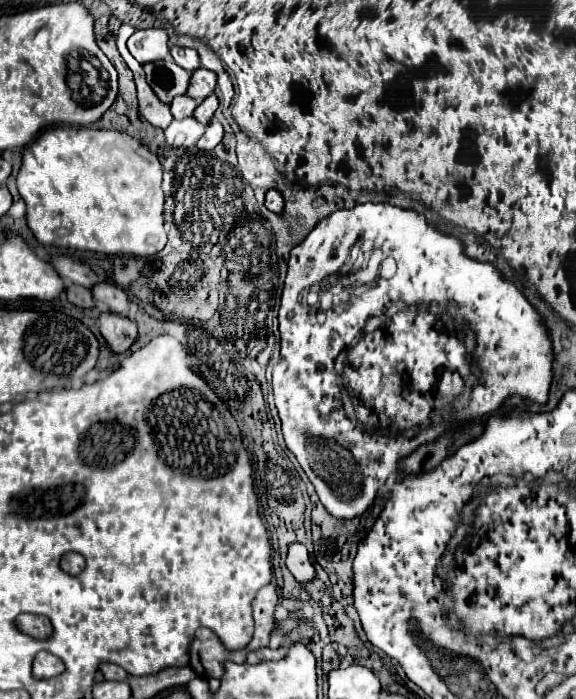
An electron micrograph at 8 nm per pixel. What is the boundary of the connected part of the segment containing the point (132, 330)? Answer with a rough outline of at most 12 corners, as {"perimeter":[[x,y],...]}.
{"perimeter":[[101,312],[99,330],[113,352],[129,350],[137,324]]}

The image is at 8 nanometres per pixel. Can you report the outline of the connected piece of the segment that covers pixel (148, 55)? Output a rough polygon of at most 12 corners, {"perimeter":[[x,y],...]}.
{"perimeter":[[137,30],[127,48],[141,62],[169,54],[167,32]]}

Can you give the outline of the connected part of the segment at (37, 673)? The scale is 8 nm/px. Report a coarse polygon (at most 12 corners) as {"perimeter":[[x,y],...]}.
{"perimeter":[[39,652],[33,662],[35,678],[55,678],[65,664],[49,652]]}

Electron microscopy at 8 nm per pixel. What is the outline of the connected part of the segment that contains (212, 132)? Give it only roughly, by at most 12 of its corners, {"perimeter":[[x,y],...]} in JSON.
{"perimeter":[[217,118],[207,124],[199,138],[199,150],[213,150],[223,140],[223,126]]}

